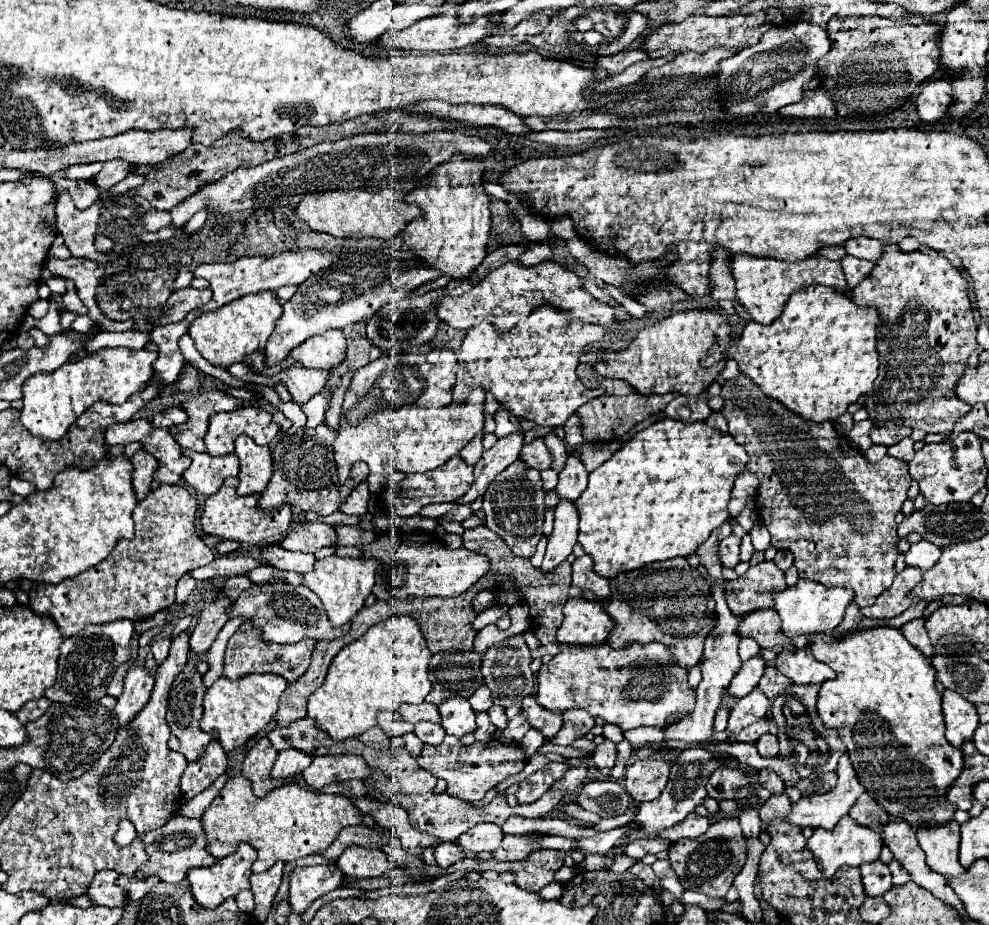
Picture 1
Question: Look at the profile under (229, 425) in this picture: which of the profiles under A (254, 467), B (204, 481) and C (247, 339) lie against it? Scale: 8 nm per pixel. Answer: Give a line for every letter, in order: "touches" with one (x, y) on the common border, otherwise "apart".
A: touches (251, 438)
B: touches (218, 455)
C: apart

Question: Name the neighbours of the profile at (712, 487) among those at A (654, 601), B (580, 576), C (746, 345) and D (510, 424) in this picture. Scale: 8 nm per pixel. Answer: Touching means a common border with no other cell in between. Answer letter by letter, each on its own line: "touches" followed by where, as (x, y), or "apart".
A: touches (627, 571)
B: touches (593, 567)
C: apart
D: apart

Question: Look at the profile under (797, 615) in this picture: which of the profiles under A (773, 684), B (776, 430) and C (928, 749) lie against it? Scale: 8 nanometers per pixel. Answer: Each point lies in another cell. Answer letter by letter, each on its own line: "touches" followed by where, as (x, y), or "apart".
A: apart
B: touches (831, 587)
C: touches (820, 632)

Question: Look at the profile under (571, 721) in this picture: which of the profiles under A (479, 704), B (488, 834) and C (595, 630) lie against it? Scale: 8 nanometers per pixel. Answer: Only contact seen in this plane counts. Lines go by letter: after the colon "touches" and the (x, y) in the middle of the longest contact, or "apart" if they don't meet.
A: apart
B: apart
C: apart

